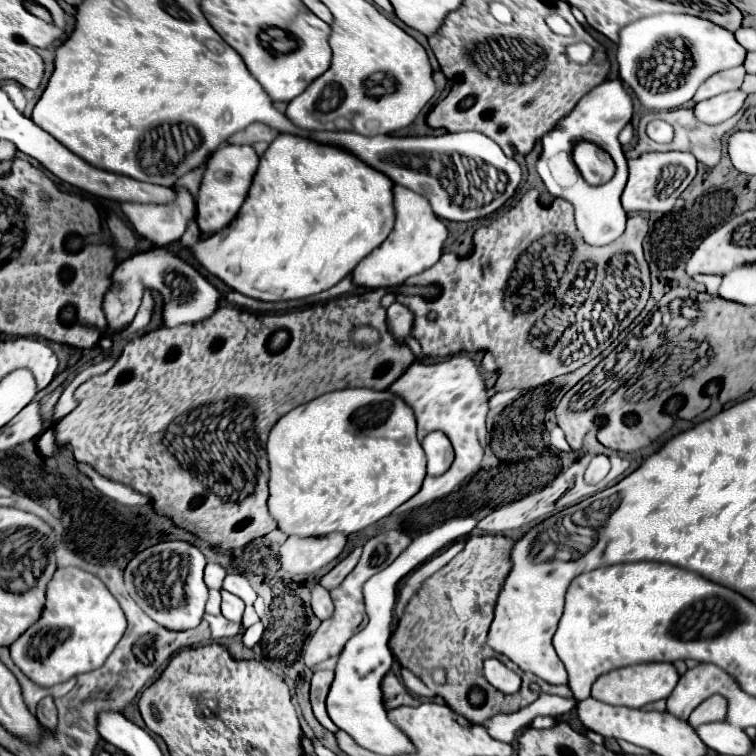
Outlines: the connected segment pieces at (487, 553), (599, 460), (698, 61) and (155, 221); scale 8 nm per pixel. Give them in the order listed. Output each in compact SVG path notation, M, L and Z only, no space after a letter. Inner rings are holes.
M485 534L471 536L465 548L439 572L435 572L419 592L409 600L395 632L389 638L389 648L393 656L399 660L401 668L411 670L419 676L431 690L441 696L449 708L457 714L465 716L471 724L481 724L489 720L493 714L511 714L517 712L539 698L529 690L531 682L541 686L541 692L555 694L563 698L571 698L569 686L553 686L545 684L541 678L519 672L523 684L517 694L503 694L495 690L487 678L483 676L483 660L489 656L499 658L497 652L485 648L489 624L493 620L493 608L497 596L503 588L505 576L511 570L509 552L513 548L513 540L503 534ZM435 668L443 668L447 674L445 684L435 684L431 674Z
M595 456L593 460L591 460L591 464L589 464L589 468L587 468L587 472L585 472L585 482L587 484L597 484L597 482L601 482L607 474L609 474L609 468L611 468L611 464L609 464L609 458L607 456Z
M657 14L641 18L623 28L619 38L619 76L631 86L639 102L651 110L679 108L693 98L695 88L699 88L707 76L723 68L741 66L747 54L729 30L687 14Z
M181 188L177 190L177 200L169 206L125 202L121 204L121 210L141 238L165 246L183 236L187 220L195 216L195 202L191 194Z

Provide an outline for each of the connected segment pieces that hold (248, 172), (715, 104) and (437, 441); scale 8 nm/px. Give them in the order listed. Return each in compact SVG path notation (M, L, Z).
M223 146L219 150L213 152L213 156L207 162L205 168L205 176L199 188L199 200L197 200L197 224L201 228L201 232L217 232L221 228L225 228L225 224L229 224L229 220L233 220L233 216L237 214L237 210L241 208L251 180L255 176L259 158L255 154L255 150L251 146Z
M731 90L731 92L725 92L725 94L713 96L709 100L697 102L693 112L695 112L695 118L705 122L705 124L721 124L727 118L731 118L743 106L745 98L747 98L745 92Z
M433 432L425 436L421 446L427 454L427 474L429 476L445 474L449 470L449 464L453 464L453 458L455 458L449 438L443 432Z

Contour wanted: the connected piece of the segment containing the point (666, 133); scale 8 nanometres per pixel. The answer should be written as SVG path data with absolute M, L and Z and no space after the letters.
M653 120L647 126L647 134L655 142L667 142L673 138L673 128L669 128L669 124L665 124L661 120Z

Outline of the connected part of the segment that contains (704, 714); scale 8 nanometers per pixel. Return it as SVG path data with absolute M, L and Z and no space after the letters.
M711 696L703 704L695 708L695 712L689 716L689 722L697 728L705 722L717 722L723 720L727 712L727 700L723 696Z

